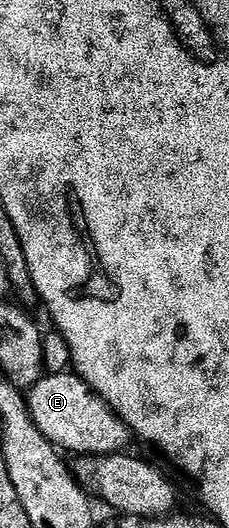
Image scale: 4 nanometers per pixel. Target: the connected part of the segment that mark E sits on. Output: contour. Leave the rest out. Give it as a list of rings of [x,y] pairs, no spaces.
[[[74,371],[65,373],[47,373],[33,388],[26,390],[27,410],[37,425],[37,431],[49,439],[56,449],[79,453],[83,457],[110,457],[112,453],[122,453],[133,441],[133,434],[127,425],[111,410],[101,398],[85,384]]]

